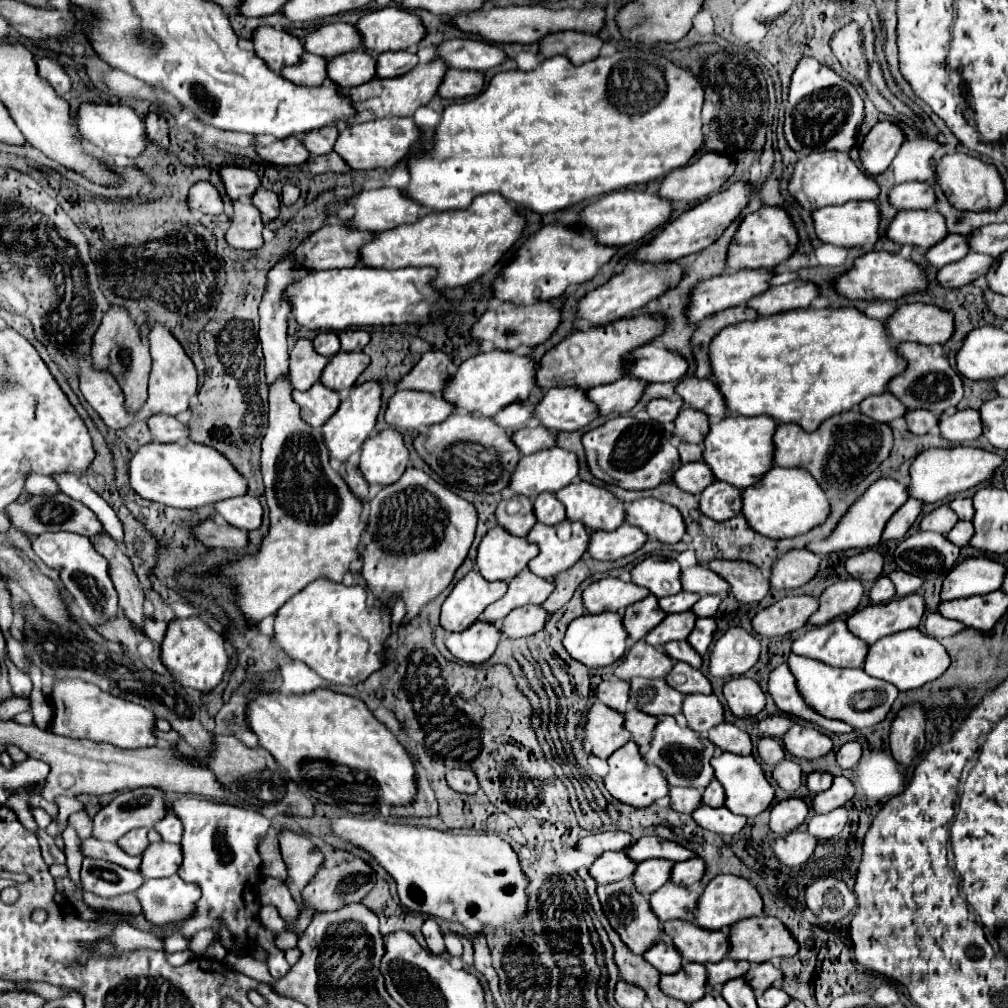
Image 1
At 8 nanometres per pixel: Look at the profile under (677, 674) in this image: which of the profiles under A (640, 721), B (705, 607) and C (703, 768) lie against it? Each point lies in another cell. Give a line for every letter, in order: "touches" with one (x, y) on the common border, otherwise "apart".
A: apart
B: apart
C: apart

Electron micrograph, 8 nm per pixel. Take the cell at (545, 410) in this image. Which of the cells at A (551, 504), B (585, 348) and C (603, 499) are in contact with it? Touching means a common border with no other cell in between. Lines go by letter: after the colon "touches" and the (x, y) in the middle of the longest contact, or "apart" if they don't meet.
A: apart
B: touches (565, 386)
C: apart

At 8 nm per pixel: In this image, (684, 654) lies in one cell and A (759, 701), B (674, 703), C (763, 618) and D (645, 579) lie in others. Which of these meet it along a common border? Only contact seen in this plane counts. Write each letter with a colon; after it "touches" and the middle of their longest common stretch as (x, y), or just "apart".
A: apart
B: apart
C: apart
D: apart

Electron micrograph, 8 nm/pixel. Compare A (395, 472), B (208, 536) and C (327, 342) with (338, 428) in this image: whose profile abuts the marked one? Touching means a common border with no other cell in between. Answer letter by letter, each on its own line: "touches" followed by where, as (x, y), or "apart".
A: touches (361, 446)
B: apart
C: apart

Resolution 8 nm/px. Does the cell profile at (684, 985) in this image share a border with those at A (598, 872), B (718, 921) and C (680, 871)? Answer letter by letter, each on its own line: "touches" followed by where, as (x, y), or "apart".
A: apart
B: apart
C: apart

